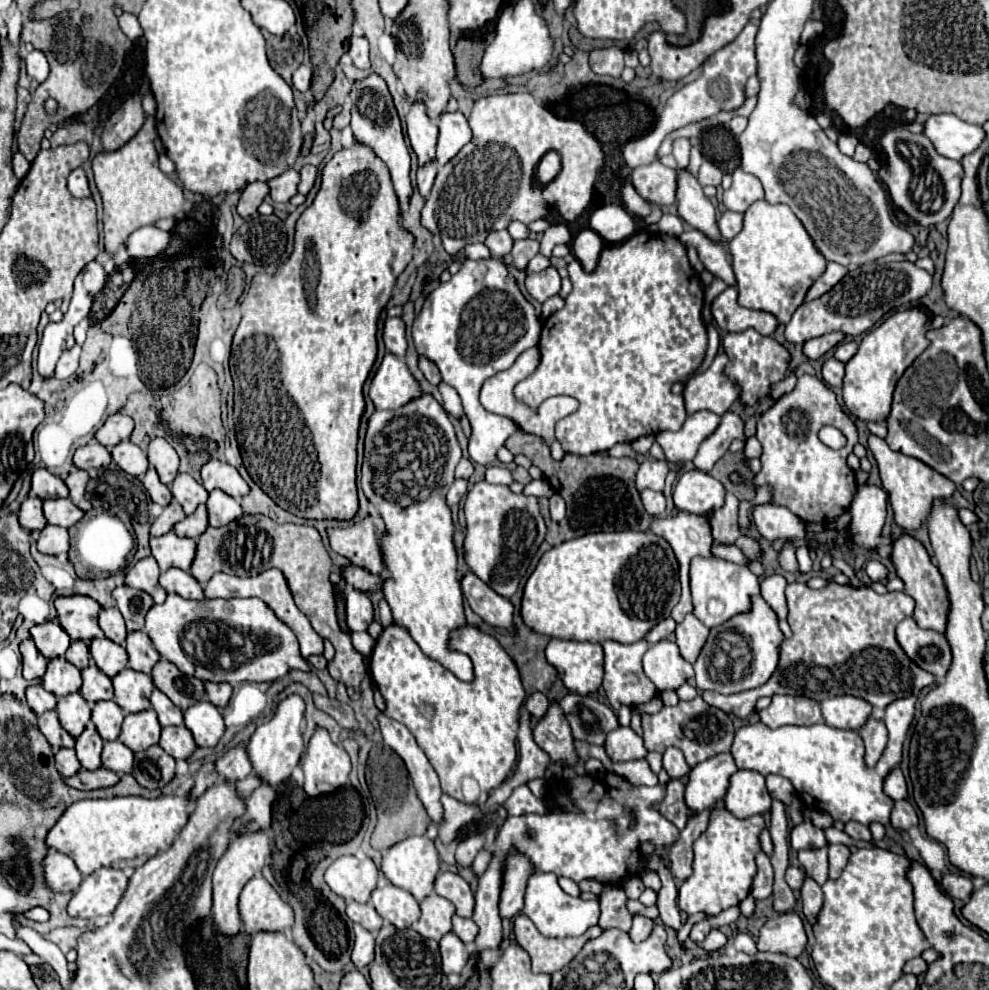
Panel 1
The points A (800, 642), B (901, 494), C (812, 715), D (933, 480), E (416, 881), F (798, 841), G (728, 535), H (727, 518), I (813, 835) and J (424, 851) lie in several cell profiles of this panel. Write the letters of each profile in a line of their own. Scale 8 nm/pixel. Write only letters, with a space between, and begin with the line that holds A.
A
B D
C
E J
F I
G H

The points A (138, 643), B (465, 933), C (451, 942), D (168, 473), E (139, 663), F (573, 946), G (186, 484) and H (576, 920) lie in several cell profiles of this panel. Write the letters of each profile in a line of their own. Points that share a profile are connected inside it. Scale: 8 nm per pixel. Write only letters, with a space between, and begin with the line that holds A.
A E
B
C
D
F
G
H

